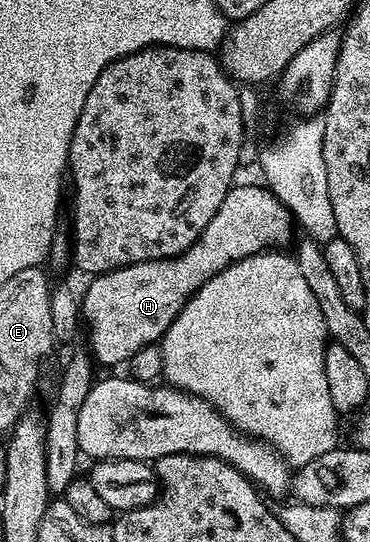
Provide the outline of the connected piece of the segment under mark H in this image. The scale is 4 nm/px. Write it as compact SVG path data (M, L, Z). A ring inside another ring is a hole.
M234 184L227 199L219 203L219 211L215 211L211 223L203 227L203 235L199 235L199 239L195 239L195 243L177 257L137 259L132 263L122 264L125 265L122 269L113 267L107 273L99 273L94 276L93 282L85 287L84 297L81 300L80 320L83 322L84 332L89 332L88 352L98 366L124 366L129 357L135 355L135 351L160 342L161 336L165 334L167 327L171 327L179 311L183 311L183 307L196 295L199 287L203 287L207 279L219 275L219 271L256 253L285 247L289 240L290 242L294 240L295 222L289 208L274 193L270 193L268 188L258 185Z

